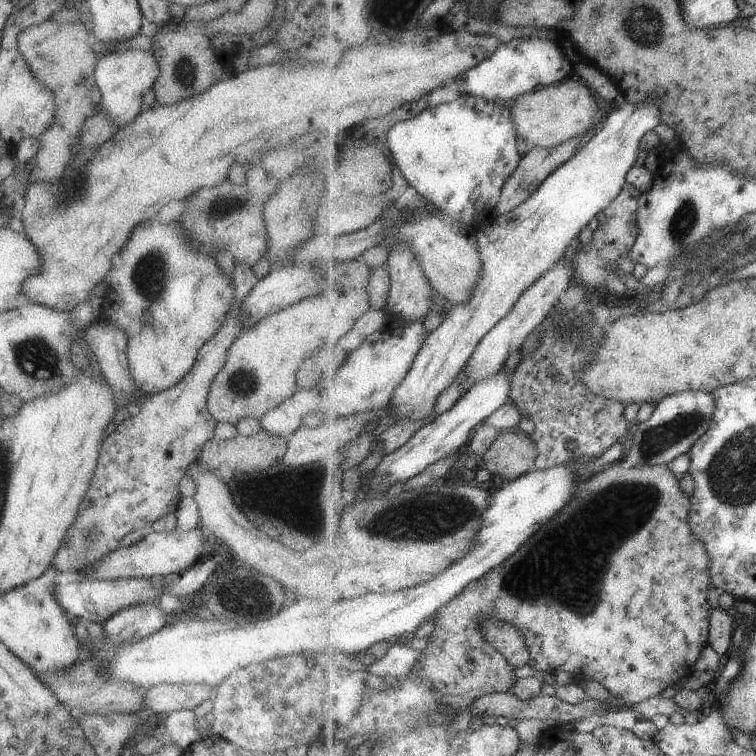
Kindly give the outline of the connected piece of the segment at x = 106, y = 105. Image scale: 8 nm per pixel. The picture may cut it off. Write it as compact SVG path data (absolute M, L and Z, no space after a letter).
M136 49L105 53L99 56L98 60L94 77L101 93L100 104L108 118L114 122L114 126L119 129L136 120L142 112L144 94L153 89L160 73L160 66L152 51Z

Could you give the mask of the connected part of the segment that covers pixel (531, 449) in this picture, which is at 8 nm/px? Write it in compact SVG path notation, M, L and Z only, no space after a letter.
M515 429L503 431L486 454L486 467L496 476L516 481L535 467L540 447L533 436Z

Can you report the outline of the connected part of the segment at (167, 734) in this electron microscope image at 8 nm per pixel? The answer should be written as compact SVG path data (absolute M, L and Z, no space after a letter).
M180 710L180 712L172 712L166 722L162 724L161 735L168 739L169 742L180 746L182 750L188 748L190 744L194 744L200 734L196 730L194 723L196 716L193 710Z

